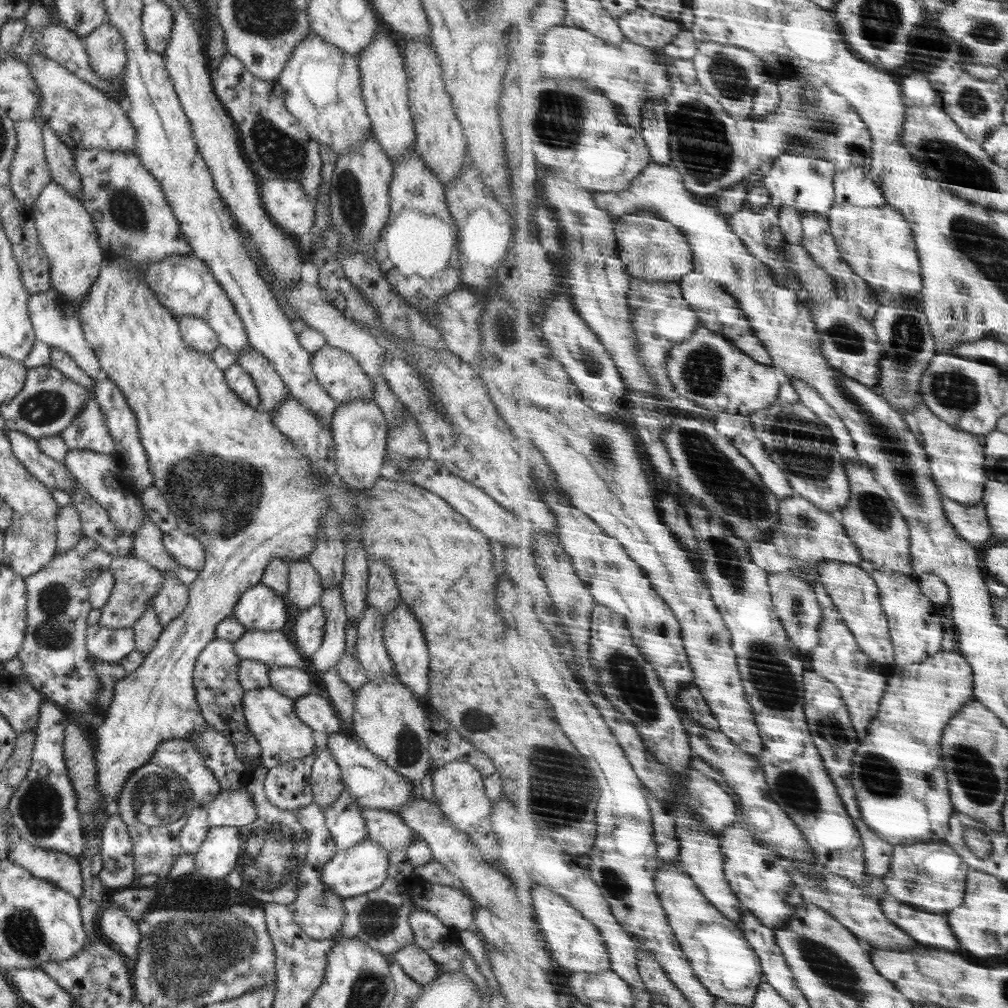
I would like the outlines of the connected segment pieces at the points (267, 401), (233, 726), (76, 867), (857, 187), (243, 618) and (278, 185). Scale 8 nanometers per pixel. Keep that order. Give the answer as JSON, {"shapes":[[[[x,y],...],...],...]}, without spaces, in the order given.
{"shapes":[[[[253,347],[237,356],[237,364],[248,372],[256,384],[261,399],[260,410],[272,416],[289,394],[273,365]]],[[[211,640],[197,656],[193,683],[196,689],[196,702],[201,715],[210,726],[233,744],[242,742],[247,735],[247,724],[243,713],[242,697],[245,690],[238,682],[239,656],[234,652],[234,645],[229,640]]],[[[17,838],[7,859],[28,870],[34,877],[55,884],[76,899],[84,894],[79,858],[36,847]]],[[[854,167],[847,171],[837,171],[835,176],[836,202],[837,204],[855,204],[863,207],[883,207],[889,204],[886,195],[878,183],[871,177],[869,169]]],[[[261,582],[236,601],[231,616],[248,631],[280,631],[285,626],[288,603]]],[[[260,179],[260,196],[267,215],[284,231],[308,238],[316,205],[293,179]]]]}

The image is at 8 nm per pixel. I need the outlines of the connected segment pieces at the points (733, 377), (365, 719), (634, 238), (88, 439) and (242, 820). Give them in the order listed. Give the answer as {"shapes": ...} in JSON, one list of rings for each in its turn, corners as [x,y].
{"shapes":[[[[700,328],[690,340],[677,344],[668,360],[668,367],[672,383],[676,384],[676,394],[680,392],[680,395],[698,402],[711,412],[754,414],[768,408],[779,401],[785,380],[776,367],[754,360],[710,328]]],[[[383,676],[366,681],[356,689],[353,726],[356,738],[377,758],[405,776],[413,786],[415,796],[421,796],[421,782],[433,769],[428,750],[432,729],[426,728],[424,699],[413,692],[395,676]]],[[[651,212],[619,217],[616,223],[620,256],[628,263],[635,278],[654,282],[681,282],[682,278],[696,271],[695,249],[685,232],[669,220]]],[[[90,393],[90,400],[86,401],[80,414],[59,436],[64,439],[69,450],[86,449],[109,457],[114,456],[114,439],[106,427],[94,393]]],[[[245,781],[239,785],[239,788],[218,793],[208,806],[207,817],[210,827],[240,828],[252,824],[257,819],[257,810],[251,794],[245,789]]]]}

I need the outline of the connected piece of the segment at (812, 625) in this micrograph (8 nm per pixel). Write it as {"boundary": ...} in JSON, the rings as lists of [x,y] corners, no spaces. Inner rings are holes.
{"boundary":[[[794,572],[771,573],[769,584],[771,585],[776,608],[785,624],[785,628],[788,630],[788,634],[792,632],[792,640],[808,657],[808,652],[813,653],[820,646],[820,630],[822,630],[825,620],[823,605],[820,604],[814,585],[800,574]]]}

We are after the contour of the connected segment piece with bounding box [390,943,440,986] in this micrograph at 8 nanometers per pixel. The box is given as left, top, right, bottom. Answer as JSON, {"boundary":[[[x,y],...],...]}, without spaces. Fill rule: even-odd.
{"boundary":[[[416,943],[400,947],[390,955],[390,960],[398,963],[402,971],[421,986],[432,982],[440,975],[438,964]]]}

